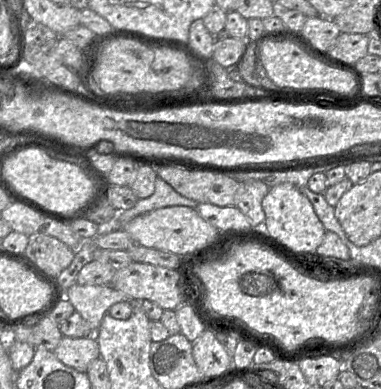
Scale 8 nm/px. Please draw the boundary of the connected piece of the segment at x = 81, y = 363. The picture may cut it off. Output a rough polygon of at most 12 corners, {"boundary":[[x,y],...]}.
{"boundary":[[95,333],[63,336],[54,353],[63,364],[87,372],[100,357]]}

